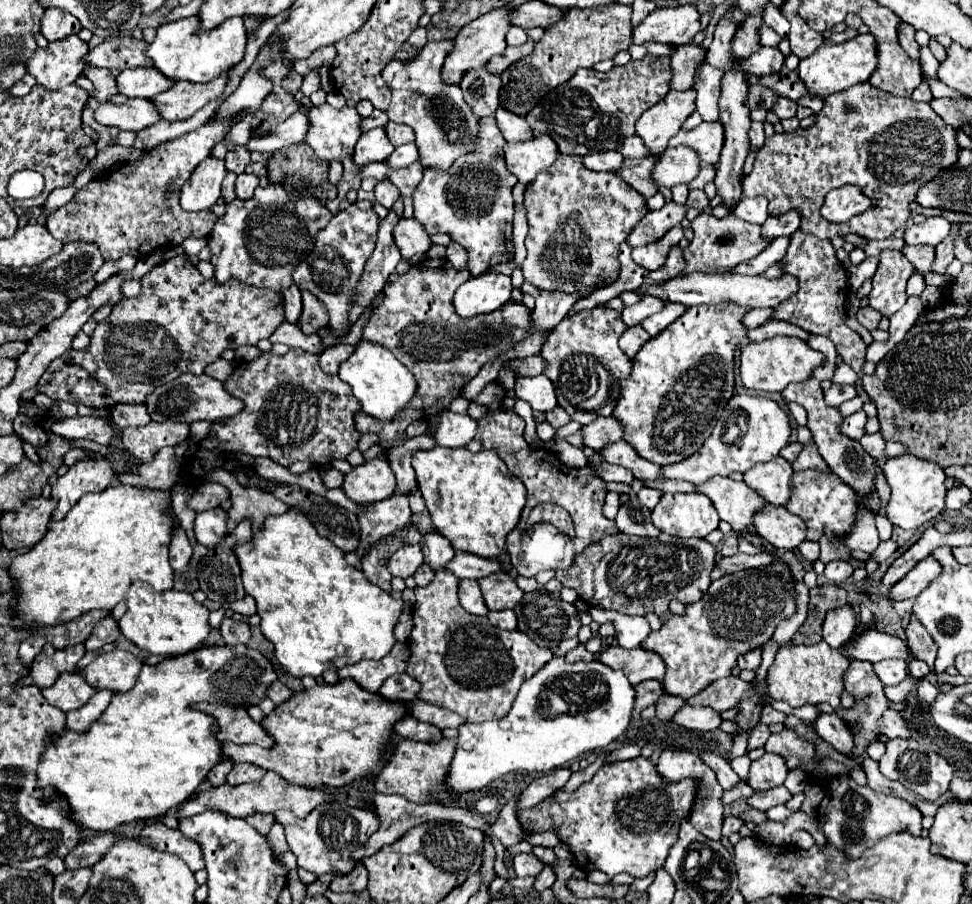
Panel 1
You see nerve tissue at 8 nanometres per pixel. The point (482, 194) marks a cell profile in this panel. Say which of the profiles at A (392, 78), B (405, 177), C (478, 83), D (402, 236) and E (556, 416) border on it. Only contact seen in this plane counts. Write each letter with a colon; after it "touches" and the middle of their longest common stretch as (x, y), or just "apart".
A: touches (461, 155)
B: touches (419, 181)
C: touches (486, 116)
D: touches (421, 226)
E: apart

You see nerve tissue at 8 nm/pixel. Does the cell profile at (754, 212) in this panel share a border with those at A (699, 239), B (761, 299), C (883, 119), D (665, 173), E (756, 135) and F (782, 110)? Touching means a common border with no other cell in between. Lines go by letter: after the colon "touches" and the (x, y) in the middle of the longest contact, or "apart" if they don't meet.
A: touches (744, 220)
B: apart
C: touches (764, 197)
D: apart
E: apart
F: apart

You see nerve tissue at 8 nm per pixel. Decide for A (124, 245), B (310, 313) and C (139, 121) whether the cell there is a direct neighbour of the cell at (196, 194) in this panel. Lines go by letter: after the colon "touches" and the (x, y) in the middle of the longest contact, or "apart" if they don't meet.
A: touches (180, 191)
B: apart
C: apart

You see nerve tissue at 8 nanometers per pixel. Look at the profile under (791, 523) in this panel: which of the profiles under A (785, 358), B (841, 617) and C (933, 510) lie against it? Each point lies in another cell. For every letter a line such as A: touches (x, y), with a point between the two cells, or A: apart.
A: apart
B: apart
C: apart

